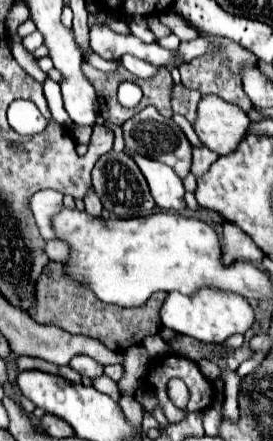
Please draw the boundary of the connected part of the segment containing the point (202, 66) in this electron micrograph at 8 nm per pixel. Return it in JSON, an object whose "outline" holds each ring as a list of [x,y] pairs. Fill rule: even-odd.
{"outline":[[[209,36],[213,40],[217,40],[221,46],[225,46],[223,52],[217,52],[217,54],[205,54],[201,58],[195,58],[191,60],[189,64],[183,64],[179,68],[181,72],[181,82],[187,86],[187,88],[193,88],[193,90],[199,90],[201,94],[217,94],[219,98],[223,98],[225,102],[231,102],[235,106],[239,106],[245,114],[249,114],[253,110],[253,104],[249,100],[249,96],[243,92],[243,86],[241,86],[241,70],[247,66],[247,64],[255,64],[257,58],[253,54],[249,54],[249,50],[241,48],[239,44],[231,42],[229,38],[215,38],[215,36]]]}

